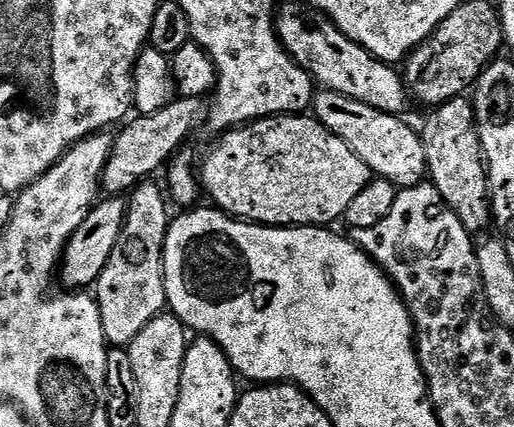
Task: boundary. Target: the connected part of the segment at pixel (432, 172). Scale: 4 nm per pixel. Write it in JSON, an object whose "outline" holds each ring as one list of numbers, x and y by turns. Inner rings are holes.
{"outline":[[461,95,435,106,429,113,432,114,429,115,424,129,422,128,422,136,430,183,453,209,454,215,461,220,468,233,483,234,483,229,487,225,491,226,494,218,488,184,488,163,484,159,480,129,476,125,475,104,467,96]]}

